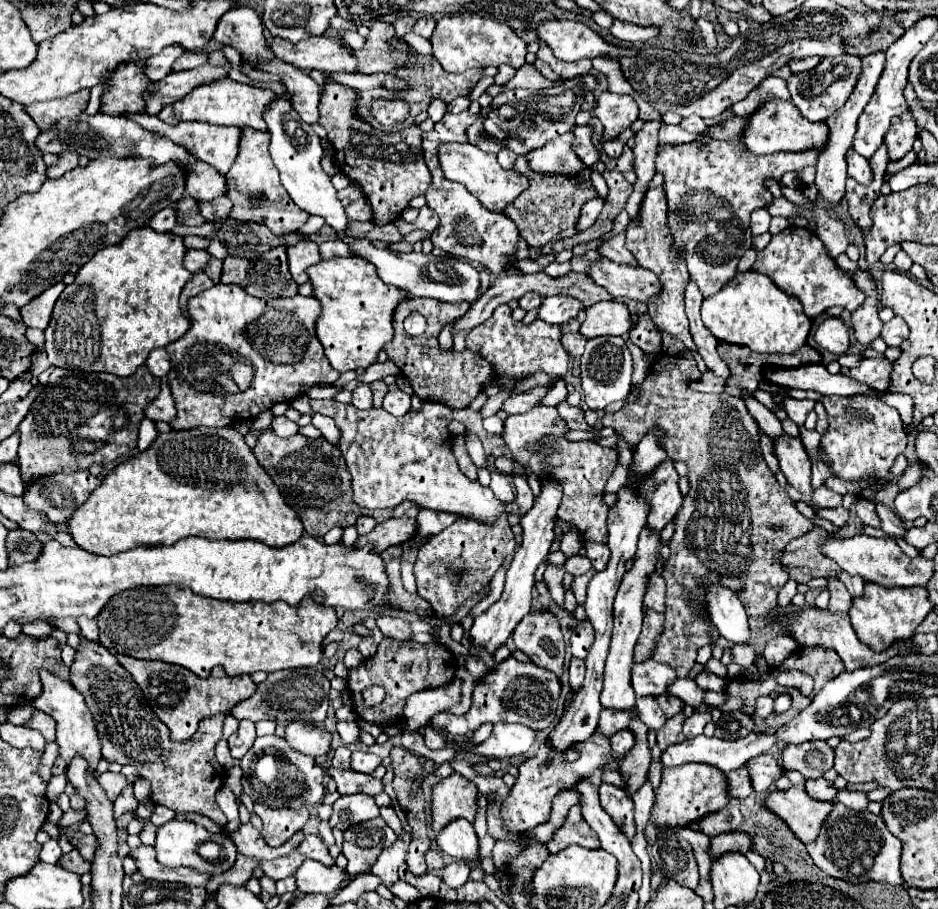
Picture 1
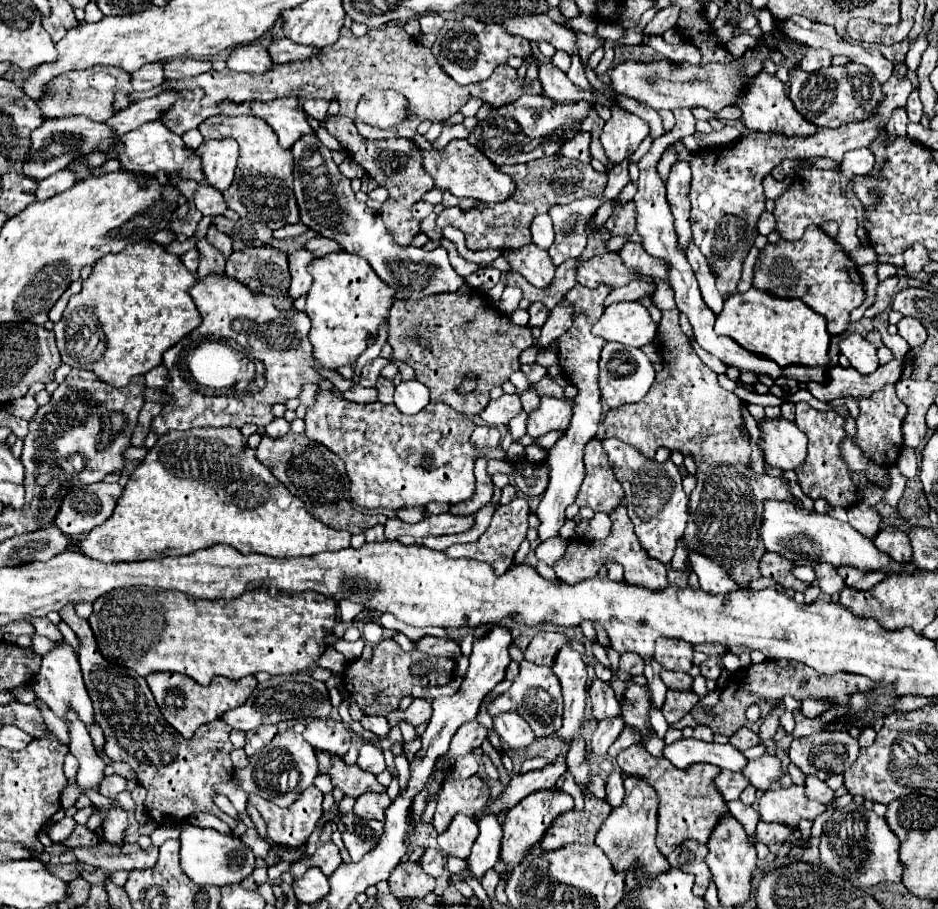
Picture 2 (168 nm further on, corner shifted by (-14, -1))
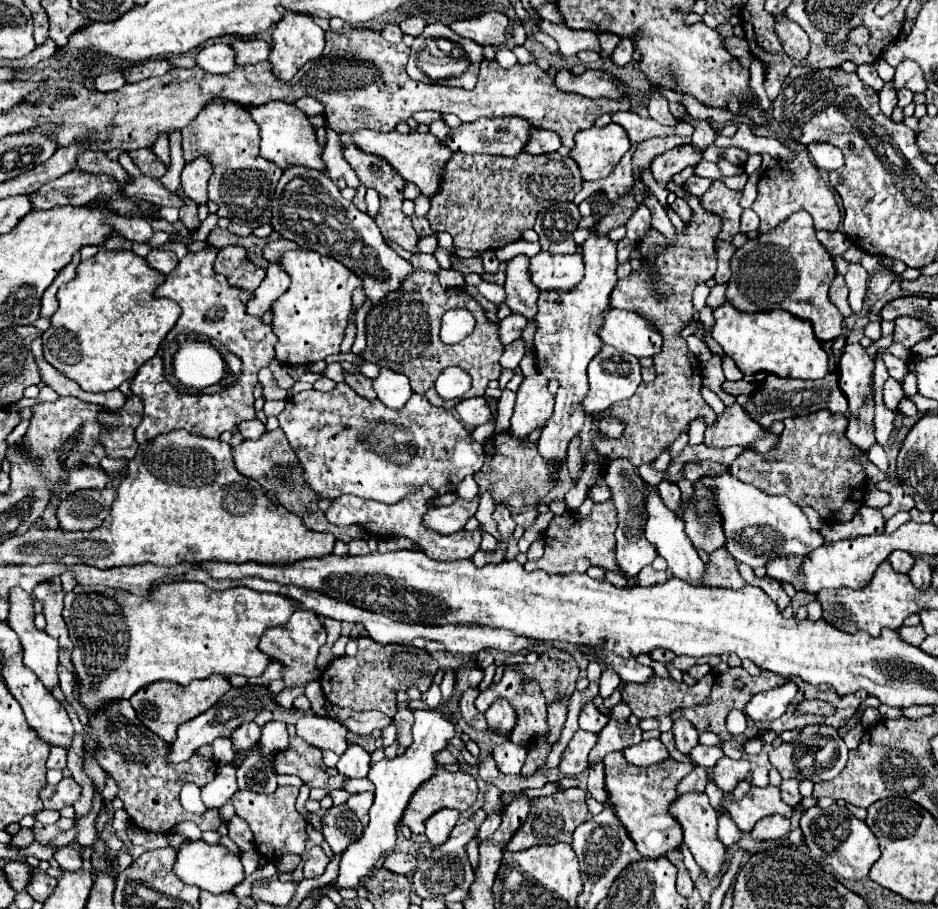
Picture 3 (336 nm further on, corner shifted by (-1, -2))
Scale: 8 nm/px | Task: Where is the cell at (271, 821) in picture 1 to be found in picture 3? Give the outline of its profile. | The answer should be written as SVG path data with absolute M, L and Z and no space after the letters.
M277 787L275 793L265 795L265 793L253 793L253 791L237 791L233 795L233 805L235 805L235 815L247 821L249 829L253 831L253 841L255 849L267 859L267 861L277 861L287 853L303 853L305 843L307 843L307 833L305 827L307 823L295 809L295 801L299 795L299 787Z

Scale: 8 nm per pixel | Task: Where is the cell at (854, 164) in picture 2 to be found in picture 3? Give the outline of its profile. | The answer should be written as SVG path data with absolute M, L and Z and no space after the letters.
M817 141L815 143L809 143L807 145L807 151L813 157L815 165L819 169L825 169L825 171L839 169L845 163L841 149L835 147L835 145L831 145L831 143L817 143Z

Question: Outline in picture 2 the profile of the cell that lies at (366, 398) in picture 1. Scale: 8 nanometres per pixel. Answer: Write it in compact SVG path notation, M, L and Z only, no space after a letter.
M354 386L348 392L344 392L346 400L354 400L358 404L368 404L368 402L376 402L378 400L378 392L374 388L362 388L362 386Z

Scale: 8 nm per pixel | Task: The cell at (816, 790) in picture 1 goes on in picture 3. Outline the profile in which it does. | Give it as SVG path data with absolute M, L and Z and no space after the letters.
M797 779L781 781L779 789L781 789L781 799L783 799L787 805L791 805L791 807L799 805L799 801L801 801L801 793L799 793L799 781L797 781Z

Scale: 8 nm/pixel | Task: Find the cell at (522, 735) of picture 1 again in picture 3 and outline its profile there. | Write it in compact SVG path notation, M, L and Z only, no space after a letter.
M497 699L485 713L487 723L497 733L509 733L515 727L515 711L505 699Z

